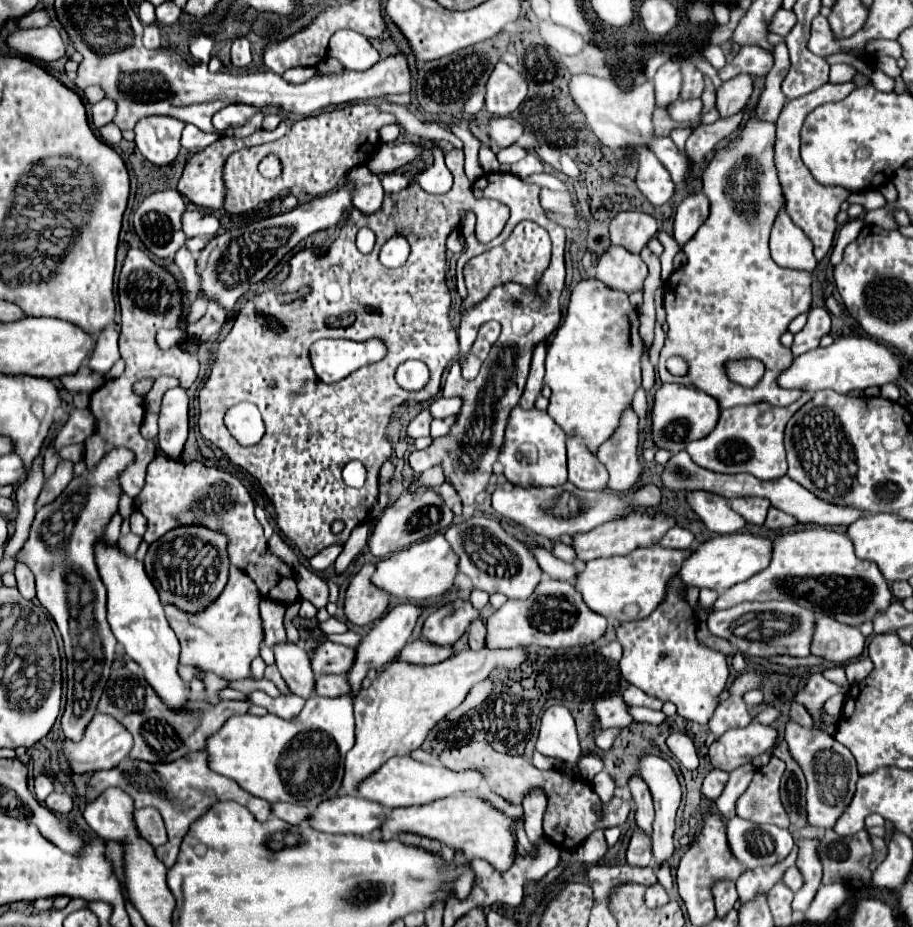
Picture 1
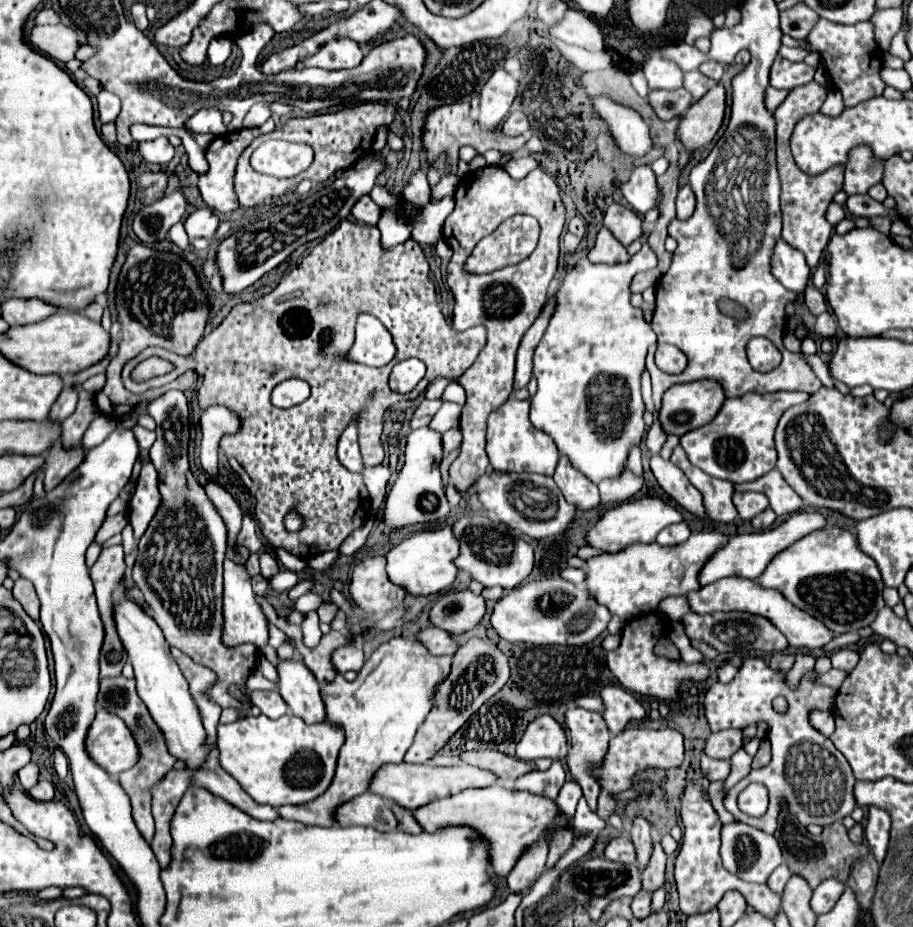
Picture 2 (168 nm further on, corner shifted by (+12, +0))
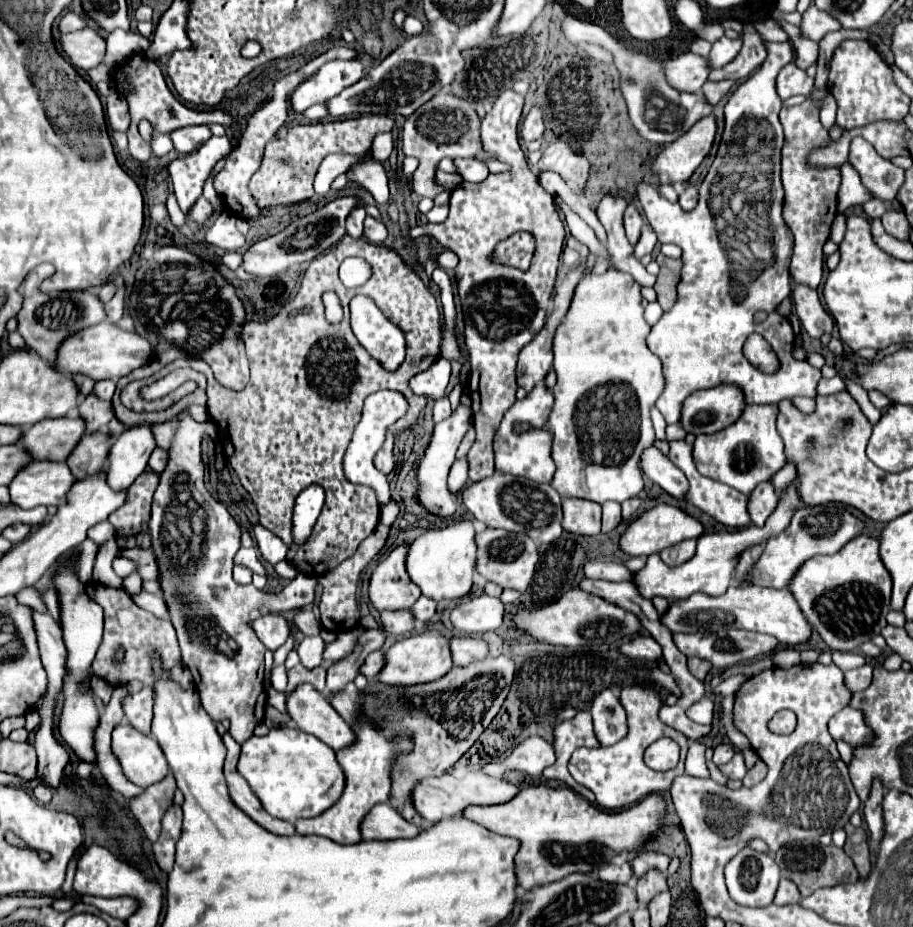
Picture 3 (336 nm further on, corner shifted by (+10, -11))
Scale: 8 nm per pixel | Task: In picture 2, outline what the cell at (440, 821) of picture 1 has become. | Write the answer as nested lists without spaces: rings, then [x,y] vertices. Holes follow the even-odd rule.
[[[499,783],[483,789],[467,789],[459,795],[427,803],[415,811],[415,819],[421,823],[425,831],[437,831],[447,825],[469,825],[475,831],[479,831],[483,839],[491,843],[491,867],[499,877],[509,875],[509,871],[515,867],[525,849],[537,843],[541,833],[547,833],[547,839],[551,841],[557,815],[559,809],[555,799],[535,795],[529,791],[499,787]]]

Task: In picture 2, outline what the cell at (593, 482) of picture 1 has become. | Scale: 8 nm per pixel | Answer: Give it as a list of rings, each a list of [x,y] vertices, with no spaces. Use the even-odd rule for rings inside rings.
[[[559,457],[553,479],[555,479],[557,487],[561,489],[563,497],[567,499],[567,503],[573,503],[573,507],[577,507],[577,511],[591,511],[591,509],[599,507],[601,499],[599,499],[597,485],[587,481],[585,475],[581,475],[575,467],[571,467],[569,459]]]

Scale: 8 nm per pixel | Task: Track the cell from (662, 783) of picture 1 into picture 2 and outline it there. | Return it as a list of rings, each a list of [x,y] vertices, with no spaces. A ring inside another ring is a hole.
[[[655,843],[655,851],[651,855],[651,861],[643,869],[643,873],[641,873],[643,891],[655,893],[657,889],[663,889],[665,887],[665,863],[667,863],[667,855],[663,853],[661,845]]]

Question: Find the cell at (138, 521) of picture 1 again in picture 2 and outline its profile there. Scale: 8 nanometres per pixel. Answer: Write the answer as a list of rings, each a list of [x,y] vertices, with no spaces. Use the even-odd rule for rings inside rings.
[[[127,525],[121,535],[123,535],[123,549],[125,555],[135,553],[135,551],[137,551],[137,543],[135,543],[135,537],[133,537],[133,529]]]

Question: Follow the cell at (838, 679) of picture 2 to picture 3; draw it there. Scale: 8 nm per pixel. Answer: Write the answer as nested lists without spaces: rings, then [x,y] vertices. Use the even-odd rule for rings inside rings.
[[[865,664],[865,666],[857,668],[857,670],[845,672],[845,686],[851,692],[859,692],[859,690],[865,690],[869,686],[871,678],[873,678],[873,668],[869,664]]]

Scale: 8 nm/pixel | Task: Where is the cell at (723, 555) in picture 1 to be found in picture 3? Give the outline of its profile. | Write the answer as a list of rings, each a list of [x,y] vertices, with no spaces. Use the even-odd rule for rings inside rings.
[[[837,504],[803,506],[793,514],[791,524],[781,534],[767,540],[761,558],[755,562],[753,570],[749,572],[749,582],[753,586],[785,588],[805,560],[817,554],[833,554],[841,550],[841,546],[851,538],[855,538],[857,534],[861,534],[861,530],[863,524],[851,512],[847,512],[845,506],[837,506]]]

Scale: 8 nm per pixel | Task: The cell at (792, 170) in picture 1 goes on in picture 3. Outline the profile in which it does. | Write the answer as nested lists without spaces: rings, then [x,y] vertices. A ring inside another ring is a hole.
[[[811,96],[799,106],[781,108],[779,120],[785,130],[785,146],[781,158],[781,178],[785,188],[783,220],[795,236],[795,248],[791,256],[789,272],[793,280],[817,288],[823,274],[823,244],[829,240],[829,228],[837,214],[837,192],[841,186],[839,168],[809,168],[805,156],[809,150],[823,146],[829,140],[827,130],[819,122],[819,106]]]

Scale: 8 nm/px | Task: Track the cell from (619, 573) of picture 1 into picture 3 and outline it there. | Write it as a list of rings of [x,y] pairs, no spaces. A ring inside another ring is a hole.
[[[793,482],[785,490],[785,496],[781,496],[777,510],[769,516],[769,522],[765,522],[763,528],[747,526],[747,528],[741,528],[741,530],[735,530],[735,532],[721,530],[721,532],[705,534],[705,536],[697,538],[695,556],[691,560],[687,560],[685,564],[679,564],[679,566],[667,566],[659,558],[659,554],[651,554],[647,558],[647,564],[639,572],[633,572],[633,584],[639,590],[639,594],[643,598],[649,598],[649,600],[655,598],[655,596],[663,596],[669,602],[677,602],[677,600],[689,598],[695,592],[701,592],[701,594],[707,594],[707,596],[719,596],[731,584],[731,576],[733,576],[733,570],[737,566],[739,554],[743,550],[755,546],[755,544],[767,542],[771,536],[777,536],[781,530],[785,530],[793,512],[795,512],[795,506],[799,506],[799,498],[797,498],[797,490],[795,490],[795,482]]]

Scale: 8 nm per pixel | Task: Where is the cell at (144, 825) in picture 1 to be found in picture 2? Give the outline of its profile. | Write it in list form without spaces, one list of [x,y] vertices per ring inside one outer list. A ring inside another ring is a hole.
[[[123,675],[111,677],[111,679],[103,679],[97,699],[99,699],[99,705],[101,707],[105,707],[107,711],[119,715],[127,723],[127,727],[131,729],[131,733],[133,733],[139,749],[141,749],[141,761],[133,769],[121,773],[119,775],[119,783],[125,789],[125,793],[131,797],[133,819],[135,819],[135,825],[137,825],[139,833],[143,835],[145,841],[151,841],[153,839],[153,833],[155,833],[155,825],[153,825],[153,817],[151,817],[151,793],[149,791],[151,791],[151,787],[155,783],[159,783],[159,779],[163,779],[163,775],[167,775],[167,771],[173,769],[173,765],[175,765],[177,759],[167,753],[167,745],[165,745],[163,733],[153,723],[153,719],[151,719],[145,703],[139,699],[133,679],[125,679]]]

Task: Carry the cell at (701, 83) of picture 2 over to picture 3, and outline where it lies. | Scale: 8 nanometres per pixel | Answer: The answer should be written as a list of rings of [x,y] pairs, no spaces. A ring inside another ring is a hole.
[[[721,80],[721,82],[705,82],[703,88],[701,88],[701,94],[705,96],[705,100],[707,100],[711,106],[715,106],[715,104],[731,90],[731,86],[733,86],[733,82],[729,82],[729,80]]]

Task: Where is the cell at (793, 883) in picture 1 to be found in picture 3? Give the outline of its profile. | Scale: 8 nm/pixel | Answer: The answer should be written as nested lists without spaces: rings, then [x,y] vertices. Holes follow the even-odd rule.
[[[781,878],[781,882],[779,882],[779,888],[777,888],[777,894],[775,894],[775,904],[779,904],[779,906],[783,906],[783,904],[797,904],[801,900],[801,894],[799,894],[799,890],[797,890],[797,886],[791,882],[791,880],[787,880],[787,878]]]

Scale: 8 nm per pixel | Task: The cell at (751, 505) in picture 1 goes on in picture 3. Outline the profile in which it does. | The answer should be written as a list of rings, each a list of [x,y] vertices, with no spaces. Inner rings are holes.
[[[761,482],[761,486],[757,486],[757,490],[753,490],[749,494],[747,510],[749,510],[751,524],[763,526],[767,522],[767,518],[775,512],[777,504],[779,504],[779,500],[777,500],[777,496],[773,492],[771,482]]]

